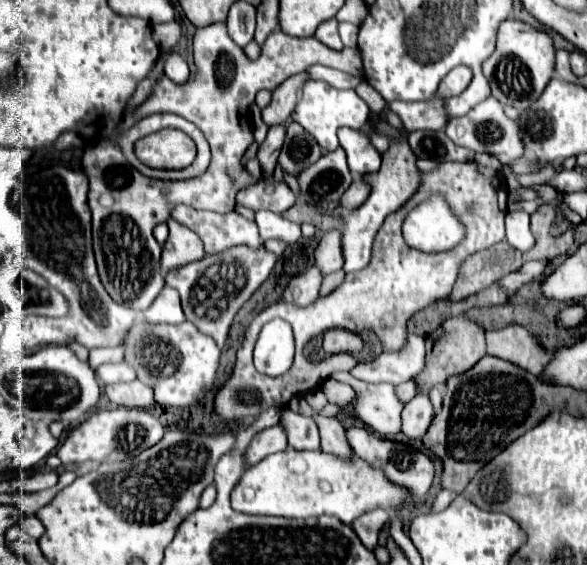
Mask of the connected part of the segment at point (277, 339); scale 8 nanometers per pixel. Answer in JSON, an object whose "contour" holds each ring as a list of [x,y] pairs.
{"contour":[[[272,319],[260,331],[254,347],[254,367],[260,373],[288,373],[294,361],[294,335],[290,323]]]}

